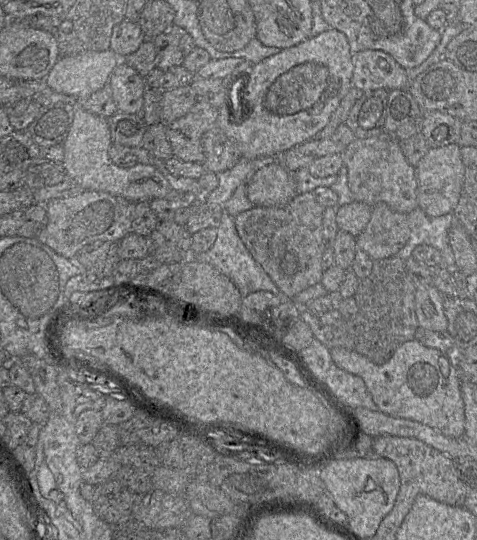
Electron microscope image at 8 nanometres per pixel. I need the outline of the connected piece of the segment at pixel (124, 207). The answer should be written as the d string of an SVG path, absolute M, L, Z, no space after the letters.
M83 191L72 197L56 198L45 204L47 218L37 239L55 252L74 259L77 252L94 241L120 241L132 231L132 206L122 197L101 191Z

